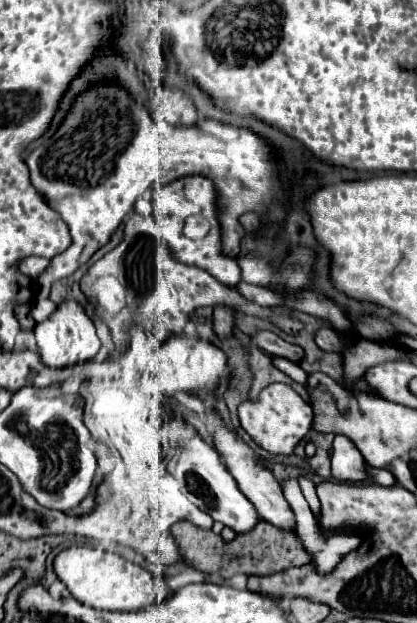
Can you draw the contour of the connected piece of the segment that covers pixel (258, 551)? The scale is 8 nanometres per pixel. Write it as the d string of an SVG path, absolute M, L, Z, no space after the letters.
M259 521L257 527L245 535L237 535L231 543L225 543L221 535L215 535L213 531L201 531L195 525L179 523L171 527L171 533L175 535L177 543L181 545L181 553L185 555L185 561L191 563L201 573L209 573L221 579L231 579L237 573L245 575L269 575L269 573L281 573L281 569L301 567L309 563L309 553L303 549L299 537L295 531L283 531L279 527L269 525L267 521Z

